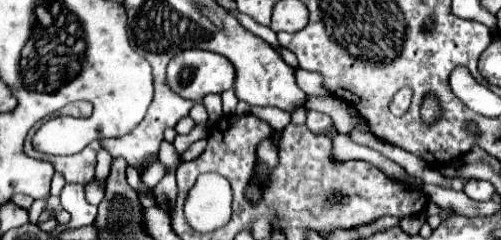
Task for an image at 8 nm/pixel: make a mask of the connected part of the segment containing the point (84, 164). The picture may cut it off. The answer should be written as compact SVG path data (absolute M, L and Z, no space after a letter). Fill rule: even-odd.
M34 126L31 132L27 134L25 138L25 144L23 144L23 152L31 158L41 158L41 160L47 160L53 164L55 172L61 172L65 180L69 182L79 182L79 184L87 184L95 178L95 156L97 156L97 150L99 150L99 142L91 142L89 146L85 146L83 152L79 154L73 154L73 156L53 156L46 154L39 154L33 146L31 146L31 138L38 130L40 126Z

